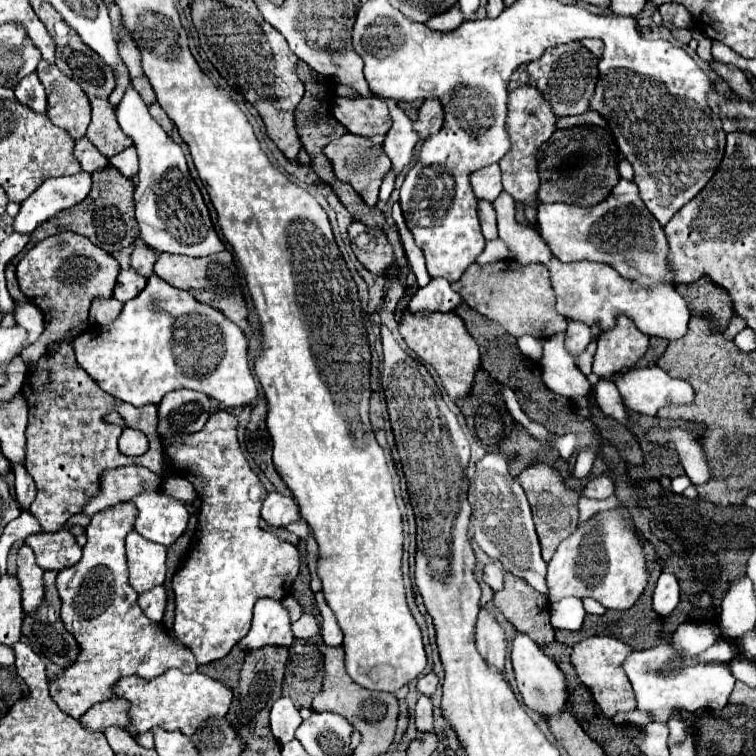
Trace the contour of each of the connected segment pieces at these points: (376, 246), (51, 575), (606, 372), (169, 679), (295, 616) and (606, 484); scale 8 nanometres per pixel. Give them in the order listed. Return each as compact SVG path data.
M353 222L349 226L349 240L357 260L373 274L385 272L393 264L393 250L387 242L387 236L377 230L363 226L361 222Z
M47 570L43 574L43 584L45 584L45 600L43 604L33 612L33 614L25 614L23 618L23 636L33 644L37 646L53 664L61 666L61 668L67 668L75 662L77 654L79 654L79 646L75 642L75 638L65 630L65 624L61 622L61 616L59 616L59 608L61 608L61 600L59 600L59 594L57 594L57 588L55 588L55 576L57 572L55 570Z
M625 314L617 316L611 330L601 332L597 340L597 352L593 372L601 378L609 378L621 370L631 368L647 350L649 336L643 334L631 318Z
M167 670L161 676L153 678L153 680L143 680L143 678L123 678L115 684L115 696L123 698L129 702L129 722L131 726L127 726L127 732L137 738L137 734L147 732L149 728L163 728L163 730L177 730L177 728L193 728L197 730L197 726L211 718L211 716L225 716L233 694L231 688L223 686L221 682L193 672L193 674L183 674L181 670Z
M286 596L283 598L281 603L287 609L291 623L297 621L301 617L303 609L301 606L299 606L299 602L297 602L293 596Z
M601 476L601 478L591 480L591 482L585 486L583 496L587 496L587 498L597 498L597 500L605 500L605 498L613 496L613 492L615 492L613 480Z

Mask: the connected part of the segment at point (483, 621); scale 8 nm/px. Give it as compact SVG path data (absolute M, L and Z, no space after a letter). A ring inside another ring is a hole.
M481 608L477 624L475 624L475 640L479 654L495 668L503 670L503 662L507 656L507 636L505 630L499 626L493 612Z

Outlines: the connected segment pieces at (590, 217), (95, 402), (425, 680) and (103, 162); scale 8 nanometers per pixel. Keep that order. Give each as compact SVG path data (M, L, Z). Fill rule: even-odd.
M621 180L603 202L589 208L563 204L563 202L539 204L537 222L541 228L541 238L549 244L551 252L561 262L591 260L591 262L609 264L623 278L635 280L647 288L659 284L673 284L675 272L669 268L669 260L667 260L669 246L663 226L651 216L651 212L641 202L635 182Z
M59 342L59 350L49 350L33 368L29 368L21 394L29 406L25 468L37 484L37 498L29 512L39 520L45 532L57 532L61 524L83 510L87 498L99 494L99 482L105 470L135 462L157 474L165 472L161 438L157 434L157 406L147 404L143 410L103 392L89 374L77 366L73 342ZM107 412L117 412L123 418L125 428L141 430L149 438L149 452L135 458L121 454L117 440L123 426L107 424Z
M429 672L427 676L423 676L419 682L417 682L417 690L421 692L421 694L425 694L425 696L433 696L433 692L435 692L435 688L437 688L437 676L433 674L433 672Z
M81 138L81 140L75 144L73 154L75 154L75 158L79 160L83 172L93 174L93 172L99 172L99 170L103 170L103 168L109 166L109 160L107 160L87 138Z

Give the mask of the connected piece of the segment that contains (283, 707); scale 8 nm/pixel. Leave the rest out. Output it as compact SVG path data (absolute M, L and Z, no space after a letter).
M281 696L271 708L271 732L279 744L287 744L295 738L295 730L301 724L299 710L291 702L291 698Z

